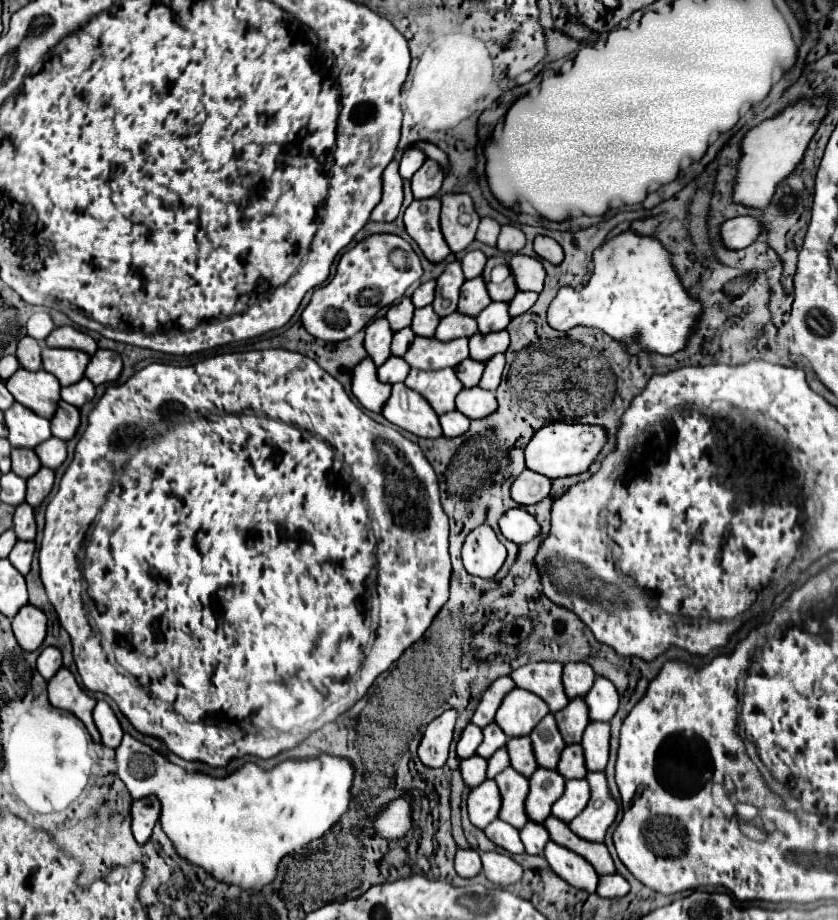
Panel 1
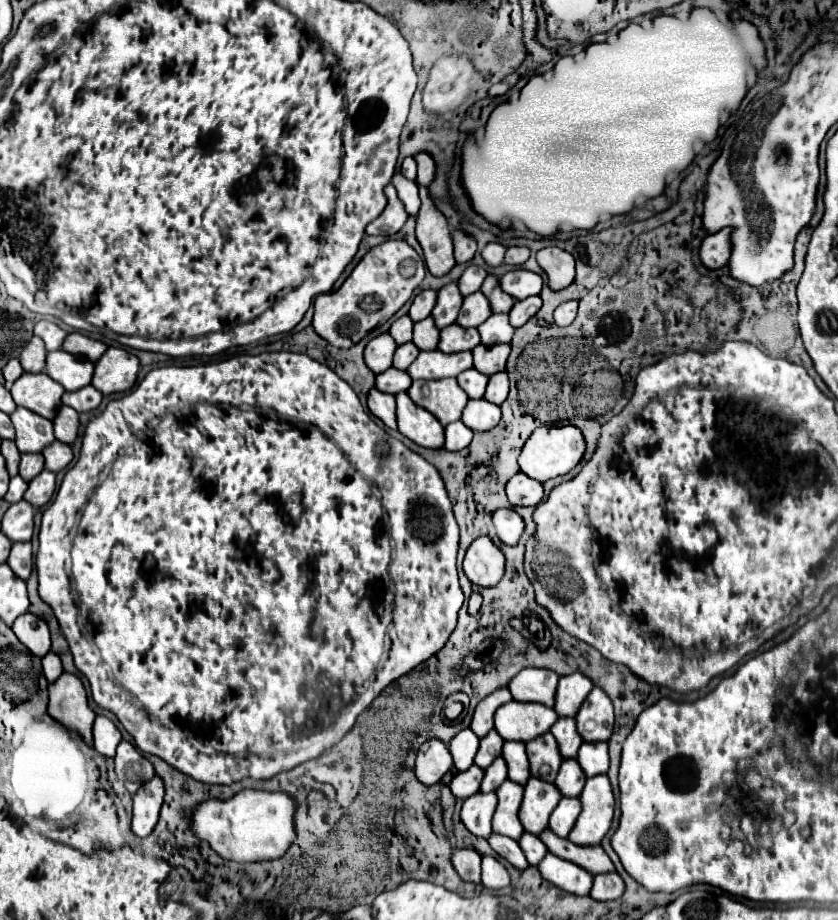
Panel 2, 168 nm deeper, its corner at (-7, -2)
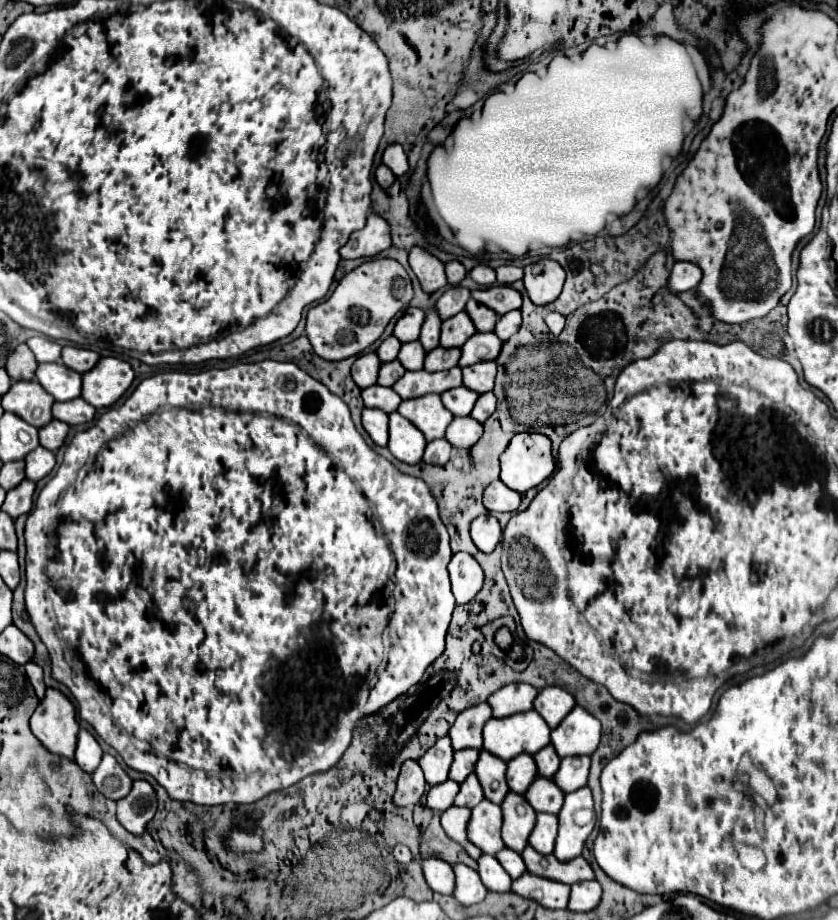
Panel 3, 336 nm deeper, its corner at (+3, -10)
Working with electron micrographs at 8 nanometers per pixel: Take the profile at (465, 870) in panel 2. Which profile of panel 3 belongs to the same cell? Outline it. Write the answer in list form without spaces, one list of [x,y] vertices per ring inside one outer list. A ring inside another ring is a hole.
[[[429,858],[429,860],[423,860],[421,868],[423,868],[425,880],[433,892],[437,892],[437,894],[451,894],[453,892],[455,878],[453,878],[451,864],[447,864],[445,860],[439,860],[439,858]]]

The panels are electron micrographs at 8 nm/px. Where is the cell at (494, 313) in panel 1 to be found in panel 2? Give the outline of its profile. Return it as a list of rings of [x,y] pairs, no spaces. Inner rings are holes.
[[[491,314],[479,326],[481,344],[485,344],[485,346],[493,346],[493,344],[499,344],[499,342],[511,342],[513,332],[515,332],[515,328],[509,324],[507,314]]]

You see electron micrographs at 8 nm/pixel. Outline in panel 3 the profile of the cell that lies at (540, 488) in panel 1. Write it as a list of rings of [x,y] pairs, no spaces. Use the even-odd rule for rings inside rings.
[[[501,480],[491,482],[483,492],[483,506],[489,512],[517,512],[521,502],[519,492],[507,488]]]

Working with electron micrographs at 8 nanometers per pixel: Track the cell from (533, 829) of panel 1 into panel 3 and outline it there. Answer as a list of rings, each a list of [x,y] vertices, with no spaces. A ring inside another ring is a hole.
[[[503,848],[503,850],[497,852],[495,856],[497,856],[497,860],[501,862],[501,866],[505,868],[505,872],[507,872],[513,880],[517,880],[517,878],[525,872],[525,864],[523,864],[523,860],[521,860],[521,856],[519,856],[517,852],[513,852],[513,850],[509,850],[509,848]]]

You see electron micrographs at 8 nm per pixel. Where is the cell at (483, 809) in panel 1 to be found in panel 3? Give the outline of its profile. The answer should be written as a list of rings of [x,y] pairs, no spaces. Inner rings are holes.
[[[451,806],[447,808],[443,814],[441,814],[441,826],[445,830],[445,834],[449,838],[453,838],[455,842],[459,842],[467,854],[477,860],[483,852],[477,848],[477,846],[471,846],[471,842],[467,840],[467,822],[469,822],[469,814],[471,810],[469,808],[457,808],[457,806]]]

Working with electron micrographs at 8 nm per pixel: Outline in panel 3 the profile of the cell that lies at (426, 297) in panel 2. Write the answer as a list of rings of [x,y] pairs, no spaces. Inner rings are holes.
[[[407,308],[405,314],[397,320],[395,330],[393,330],[393,336],[399,342],[403,342],[403,344],[417,340],[423,320],[425,320],[425,312],[423,310],[419,310],[419,308]]]

